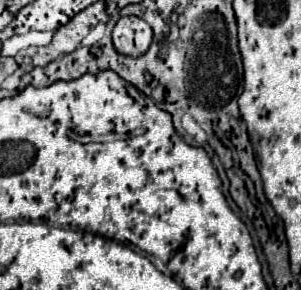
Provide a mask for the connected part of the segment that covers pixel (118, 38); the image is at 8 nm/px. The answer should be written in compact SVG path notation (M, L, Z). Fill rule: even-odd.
M120 17L112 31L112 43L122 55L142 55L152 43L152 29L140 17Z

